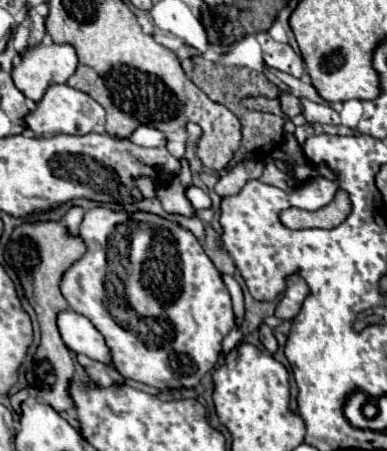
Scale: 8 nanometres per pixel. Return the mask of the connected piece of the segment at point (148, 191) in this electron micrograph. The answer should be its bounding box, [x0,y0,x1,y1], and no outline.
[133,176,157,198]

